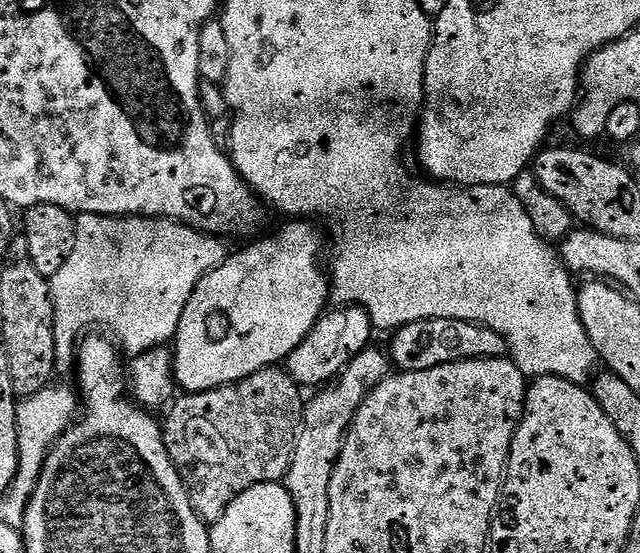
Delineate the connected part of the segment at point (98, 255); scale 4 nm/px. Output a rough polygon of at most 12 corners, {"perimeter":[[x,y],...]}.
{"perimeter":[[162,218],[75,219],[50,280],[57,371],[90,324],[134,356],[133,399],[165,409],[188,298],[219,237]]}

